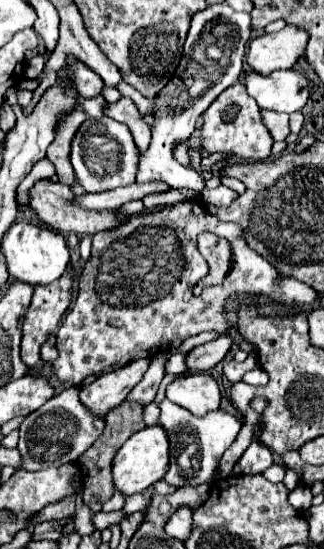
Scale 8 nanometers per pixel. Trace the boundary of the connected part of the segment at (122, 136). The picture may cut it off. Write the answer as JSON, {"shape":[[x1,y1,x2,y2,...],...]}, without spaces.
{"shape":[[102,116,100,120,88,118,74,136,70,160,78,182,86,188,86,192,104,192,134,182,138,168,138,148,134,146,134,140,130,138,130,130,126,130,126,126,106,116]]}

